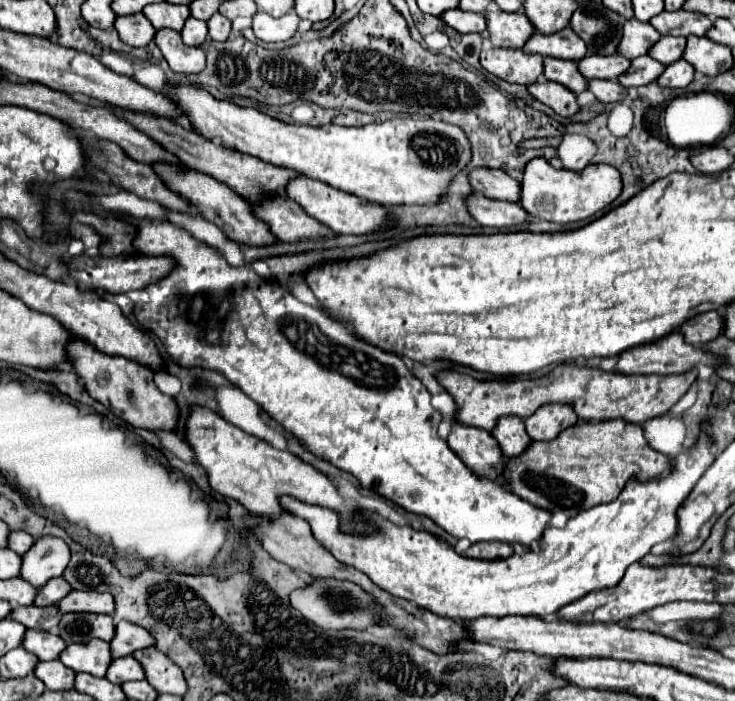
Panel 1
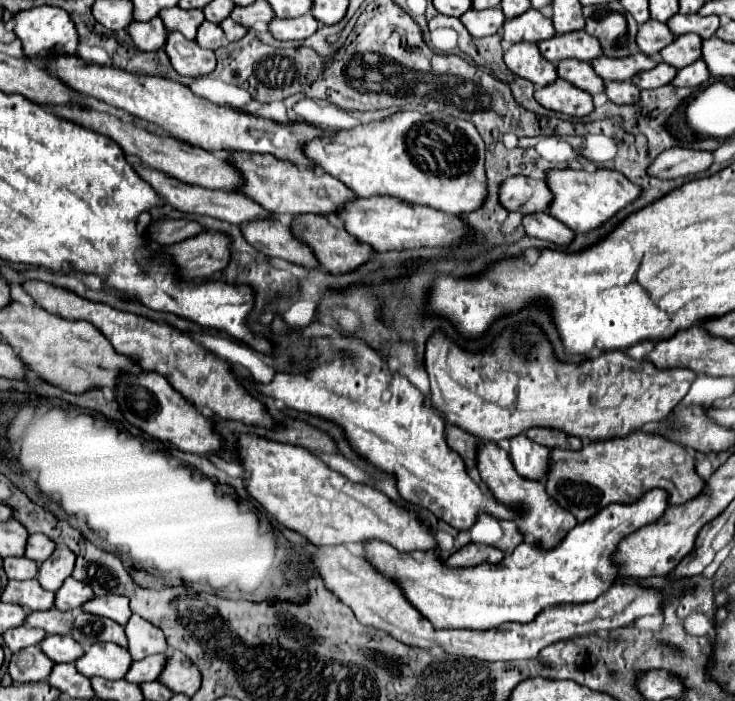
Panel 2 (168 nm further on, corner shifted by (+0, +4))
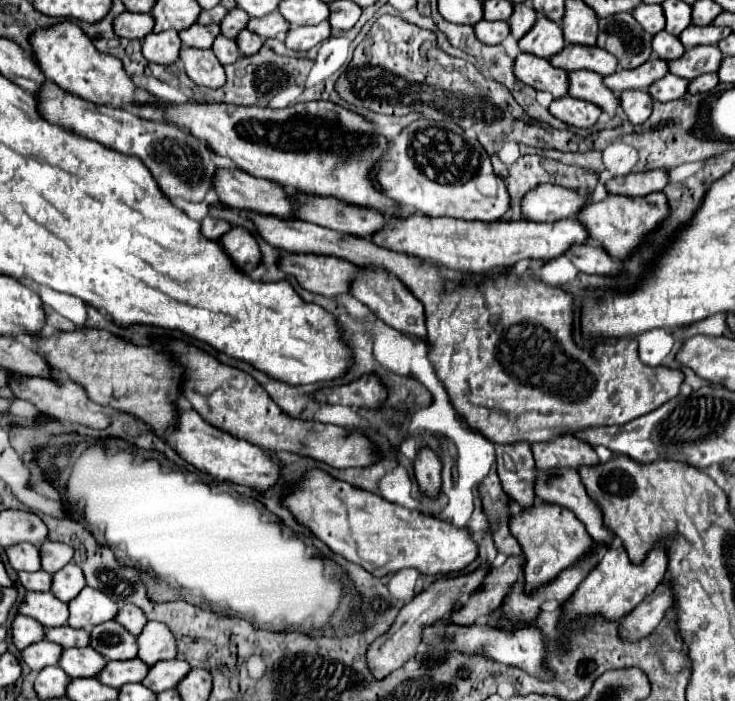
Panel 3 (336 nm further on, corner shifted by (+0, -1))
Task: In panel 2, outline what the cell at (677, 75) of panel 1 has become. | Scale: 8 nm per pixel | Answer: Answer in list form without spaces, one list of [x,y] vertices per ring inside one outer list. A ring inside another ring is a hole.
[[[703,60],[699,62],[693,62],[691,66],[679,70],[679,74],[675,76],[675,82],[673,86],[699,86],[703,82],[709,80],[709,70],[707,70],[707,64]]]

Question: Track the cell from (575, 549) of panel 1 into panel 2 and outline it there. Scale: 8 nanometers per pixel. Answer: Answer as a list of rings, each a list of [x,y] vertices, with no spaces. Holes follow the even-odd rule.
[[[663,490],[647,492],[639,502],[635,504],[609,504],[599,514],[595,514],[591,520],[577,524],[557,546],[555,550],[541,550],[537,544],[519,544],[511,554],[507,554],[499,564],[479,564],[475,568],[467,570],[445,570],[447,566],[435,556],[435,552],[397,552],[393,546],[383,542],[365,542],[365,558],[381,572],[391,576],[401,590],[405,590],[407,600],[423,614],[427,616],[435,626],[455,626],[455,628],[469,628],[469,630],[491,630],[505,622],[531,622],[537,614],[541,614],[547,606],[559,606],[559,604],[579,604],[579,602],[591,602],[593,598],[601,596],[615,580],[617,570],[611,562],[611,554],[615,552],[615,546],[621,538],[627,534],[639,530],[645,524],[655,522],[661,518],[661,514],[667,508],[667,494]]]

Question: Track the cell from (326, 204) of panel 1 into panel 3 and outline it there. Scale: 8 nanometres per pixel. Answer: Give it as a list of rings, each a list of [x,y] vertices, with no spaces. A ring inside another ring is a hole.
[[[391,217],[379,235],[371,235],[373,243],[391,251],[415,255],[455,271],[489,273],[495,267],[509,267],[521,259],[555,259],[573,243],[587,243],[587,233],[577,219],[561,219],[555,225],[535,221],[463,221],[453,217]]]

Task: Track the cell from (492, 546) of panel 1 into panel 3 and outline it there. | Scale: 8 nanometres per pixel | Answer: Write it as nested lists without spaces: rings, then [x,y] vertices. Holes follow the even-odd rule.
[[[483,563],[479,565],[475,571],[471,573],[459,573],[459,575],[445,575],[445,577],[439,577],[437,581],[433,581],[425,591],[421,591],[419,595],[415,595],[395,617],[393,625],[389,627],[387,633],[379,635],[371,647],[369,647],[369,653],[367,653],[367,659],[369,659],[369,667],[373,669],[375,677],[381,679],[385,675],[389,675],[391,671],[403,667],[409,659],[415,657],[417,653],[417,647],[421,645],[421,631],[423,627],[447,617],[447,613],[451,613],[451,607],[453,603],[457,603],[463,595],[469,595],[475,587],[479,587],[483,583],[483,579],[487,577],[489,573],[489,565]]]

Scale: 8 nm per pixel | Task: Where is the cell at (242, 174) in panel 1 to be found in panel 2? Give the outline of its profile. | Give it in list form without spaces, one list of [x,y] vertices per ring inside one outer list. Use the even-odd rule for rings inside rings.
[[[235,152],[229,158],[231,162],[235,162],[235,166],[239,166],[239,170],[243,170],[243,174],[247,174],[245,194],[255,202],[263,204],[265,210],[271,210],[275,214],[315,214],[327,218],[331,214],[337,214],[347,202],[355,198],[355,192],[351,188],[347,188],[343,182],[323,170],[293,166],[291,162],[283,162],[267,154]]]

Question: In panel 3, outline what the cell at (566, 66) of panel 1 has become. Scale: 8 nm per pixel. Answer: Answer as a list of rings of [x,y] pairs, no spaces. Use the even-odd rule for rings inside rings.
[[[569,71],[569,95],[601,107],[609,117],[615,115],[619,99],[603,85],[601,75],[593,71]]]

